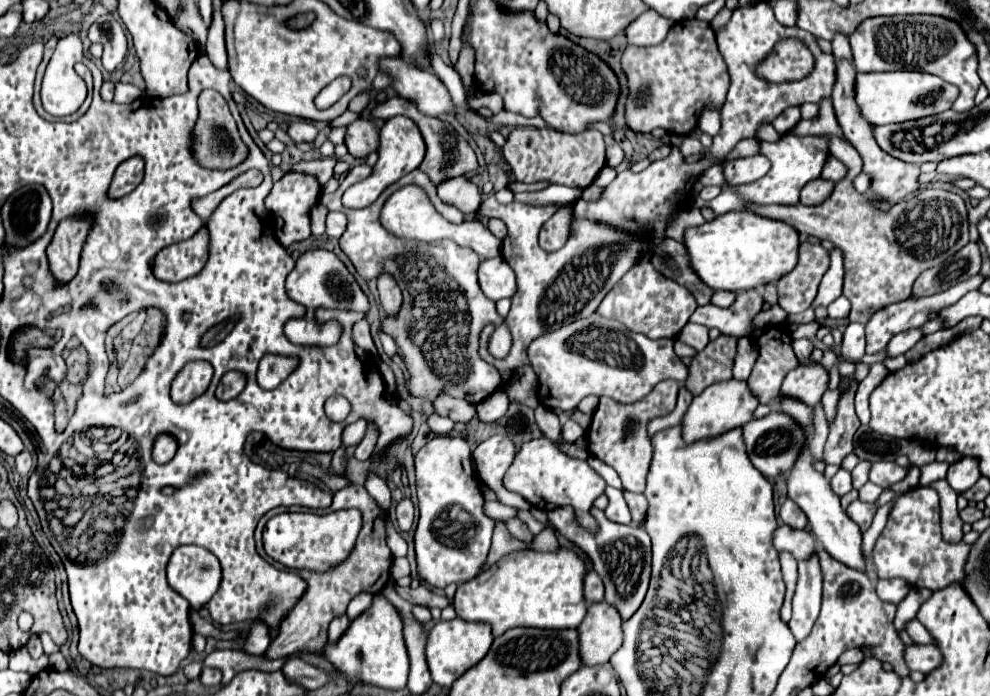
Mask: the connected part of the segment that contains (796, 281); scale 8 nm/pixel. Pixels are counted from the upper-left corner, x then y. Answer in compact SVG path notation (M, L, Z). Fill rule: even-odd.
M801 240L799 262L795 270L783 274L777 282L779 306L787 314L797 314L811 308L819 282L829 270L829 252L821 244Z

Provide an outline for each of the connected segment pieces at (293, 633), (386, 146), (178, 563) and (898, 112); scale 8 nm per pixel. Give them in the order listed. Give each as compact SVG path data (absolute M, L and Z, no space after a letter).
M349 484L347 488L335 492L333 504L323 512L335 512L341 508L359 508L361 510L363 524L355 548L345 562L328 572L317 573L308 570L299 572L299 576L307 582L307 592L303 594L303 598L299 600L295 610L283 620L277 638L269 644L265 656L271 660L289 656L289 654L293 654L297 650L305 650L305 648L309 648L309 650L321 648L327 638L329 622L333 618L345 614L351 598L355 598L361 592L377 594L379 590L383 590L383 586L389 584L389 568L391 568L393 554L387 546L387 530L385 530L387 514L383 512L383 508L377 506L377 502L367 492L363 492L363 486L355 486L355 484Z
M393 116L389 118L383 128L381 128L381 144L379 144L379 160L377 164L373 166L373 174L351 186L345 194L343 194L343 204L349 206L349 208L363 208L363 206L369 206L371 202L375 202L379 198L379 194L391 186L393 182L397 182L401 176L413 172L415 168L419 168L419 164L423 162L423 156L425 156L425 142L421 138L421 132L419 128L415 126L413 120L409 120L407 116Z
M179 546L167 566L169 584L189 600L193 610L201 610L221 584L221 566L215 554L199 546Z
M867 72L857 74L855 78L855 102L871 126L919 120L931 114L939 114L949 110L957 96L959 90L955 90L953 84L927 72Z

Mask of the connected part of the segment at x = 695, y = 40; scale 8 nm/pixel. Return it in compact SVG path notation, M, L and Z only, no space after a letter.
M691 18L687 22L681 22L683 30L669 30L667 38L657 44L657 46L627 46L623 56L621 56L621 68L627 76L629 84L629 94L627 94L627 104L625 104L625 120L629 130L637 134L651 132L655 128L663 128L671 134L677 136L687 136L697 128L699 116L705 110L721 110L727 90L729 90L729 74L727 74L727 64L723 62L723 56L717 50L715 42L715 32L711 30L709 22Z

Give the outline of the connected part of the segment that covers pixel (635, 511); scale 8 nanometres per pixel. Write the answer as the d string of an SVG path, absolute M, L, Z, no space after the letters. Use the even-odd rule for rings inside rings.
M625 492L625 500L629 504L629 510L633 514L633 522L639 524L645 520L645 514L647 514L647 498L643 494L631 494L631 492Z

